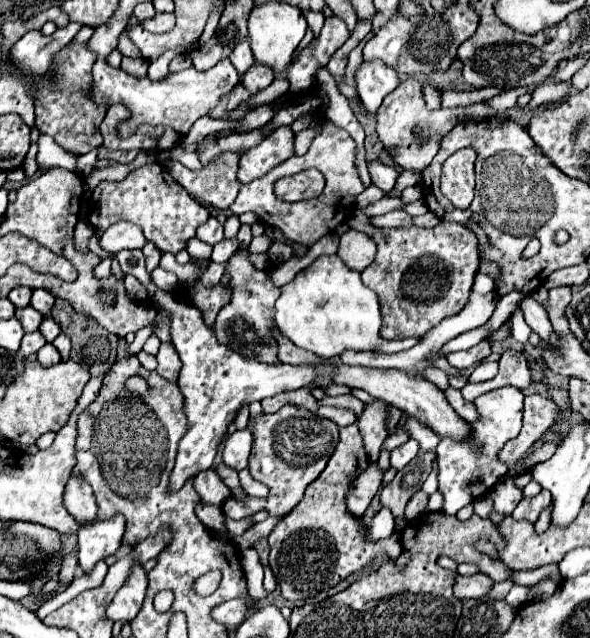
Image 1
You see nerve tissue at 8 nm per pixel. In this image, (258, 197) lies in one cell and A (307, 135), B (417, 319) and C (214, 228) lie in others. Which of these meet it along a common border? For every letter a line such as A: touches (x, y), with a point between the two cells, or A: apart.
A: touches (310, 144)
B: touches (349, 215)
C: apart

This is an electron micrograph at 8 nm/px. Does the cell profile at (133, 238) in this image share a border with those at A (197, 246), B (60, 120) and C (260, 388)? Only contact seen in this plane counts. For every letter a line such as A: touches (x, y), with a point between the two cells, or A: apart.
A: apart
B: apart
C: touches (128, 248)

